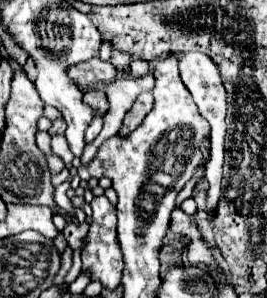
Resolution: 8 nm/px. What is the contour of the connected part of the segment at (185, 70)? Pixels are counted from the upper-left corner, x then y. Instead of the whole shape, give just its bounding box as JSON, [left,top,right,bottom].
[172,52,228,208]

